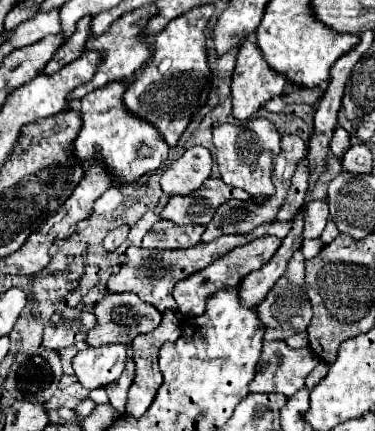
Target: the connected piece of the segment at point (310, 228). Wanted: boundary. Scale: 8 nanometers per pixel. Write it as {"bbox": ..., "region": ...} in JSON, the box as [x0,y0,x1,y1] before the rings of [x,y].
{"bbox":[303,201,329,239],"region":[[[311,201],[305,205],[305,231],[303,239],[317,239],[327,223],[329,209],[325,201]]]}

